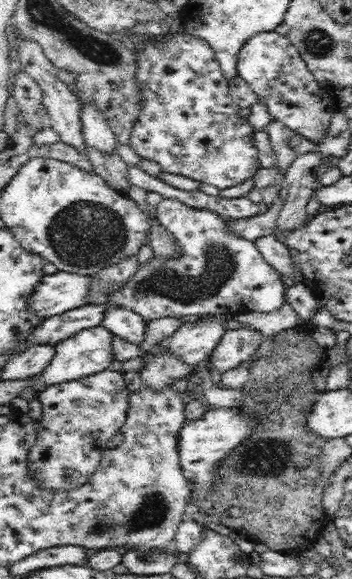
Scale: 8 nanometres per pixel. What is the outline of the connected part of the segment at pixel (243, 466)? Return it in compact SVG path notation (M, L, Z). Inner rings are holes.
M302 321L298 326L284 329L279 333L276 333L272 337L274 349L264 353L261 358L255 361L252 371L249 371L247 382L243 385L242 395L243 399L241 405L238 407L239 415L242 420L246 420L248 424L248 430L246 435L242 437L242 441L238 441L238 445L234 445L234 449L230 449L220 461L214 463L214 467L210 469L210 485L206 485L206 489L202 490L201 485L197 485L197 481L193 478L188 478L187 483L187 495L186 503L187 507L192 510L198 510L202 513L206 513L216 519L219 517L219 523L223 524L227 528L234 530L242 530L254 539L256 542L261 542L267 544L267 546L276 552L299 552L302 550L308 550L312 548L312 543L321 536L322 527L324 527L324 514L322 514L322 502L321 495L323 491L324 475L321 466L320 456L321 449L318 447L318 436L311 435L306 429L306 424L304 424L304 415L306 415L308 409L315 403L315 399L319 397L320 391L318 391L315 382L315 373L319 371L322 367L322 363L328 357L326 352L328 349L320 346L320 342L314 339L315 326L310 321ZM230 507L239 507L243 511L243 515L239 518L233 518L228 516L228 509Z

